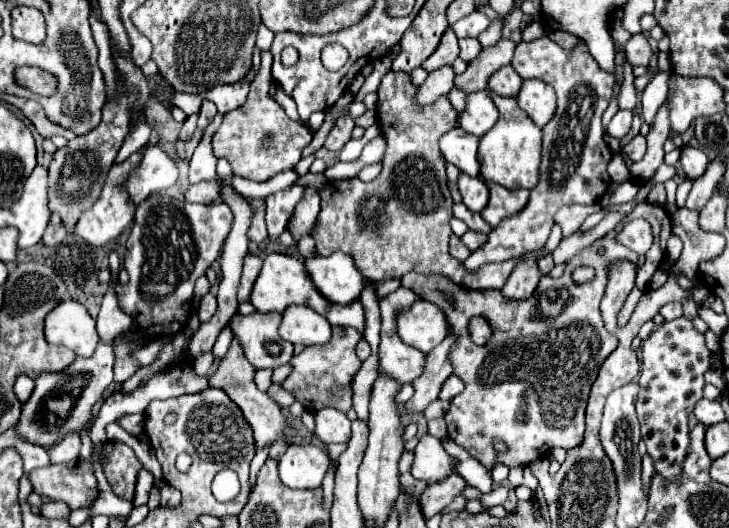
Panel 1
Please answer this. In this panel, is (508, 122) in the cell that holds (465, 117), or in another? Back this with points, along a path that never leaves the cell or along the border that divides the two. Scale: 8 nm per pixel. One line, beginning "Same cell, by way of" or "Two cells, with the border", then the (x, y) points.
Two cells, with the border (480, 137), (489, 132), (496, 125), (499, 118), (499, 110), (496, 108), (492, 98), (490, 98), (489, 91)

